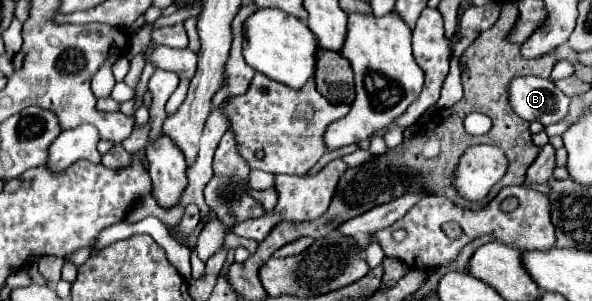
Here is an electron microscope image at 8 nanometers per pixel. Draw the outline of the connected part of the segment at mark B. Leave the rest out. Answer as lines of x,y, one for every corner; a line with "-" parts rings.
525,75
509,83
509,105
525,121
539,121
543,125
557,123
567,115
569,97
561,93
553,81

